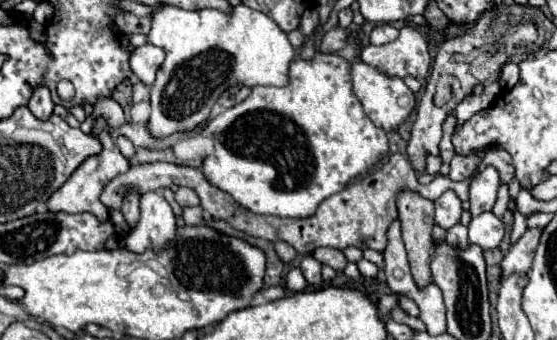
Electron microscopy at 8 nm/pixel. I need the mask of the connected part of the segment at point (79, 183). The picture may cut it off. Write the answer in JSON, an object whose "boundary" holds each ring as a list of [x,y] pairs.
{"boundary":[[[97,118],[95,120],[95,130],[93,134],[99,136],[101,144],[103,144],[103,152],[97,154],[97,156],[91,156],[87,158],[73,174],[71,178],[59,188],[53,192],[53,196],[47,200],[47,208],[51,212],[69,212],[69,214],[81,214],[81,212],[89,212],[93,216],[97,216],[101,222],[105,222],[109,218],[109,210],[105,208],[105,204],[101,204],[99,196],[105,188],[105,184],[109,184],[109,180],[113,180],[115,176],[123,174],[129,170],[129,160],[119,152],[119,148],[111,142],[111,136],[107,132],[107,122],[103,118]]]}

